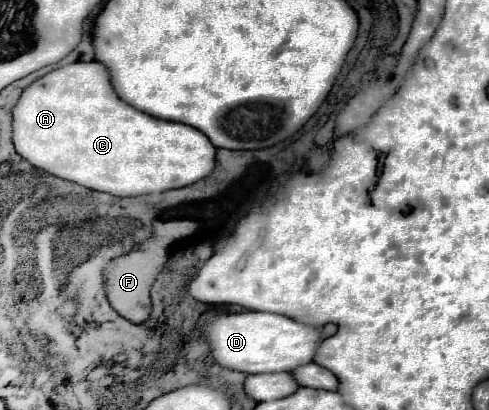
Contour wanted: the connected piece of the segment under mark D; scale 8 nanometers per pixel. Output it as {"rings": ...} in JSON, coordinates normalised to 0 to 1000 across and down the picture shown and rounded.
{"rings":[[[472,763],[444,773],[427,798],[419,798],[423,827],[431,837],[436,871],[448,890],[485,900],[497,910],[562,910],[599,905],[616,890],[640,880],[644,856],[656,841],[656,802],[620,793],[595,773],[566,763]]]}

